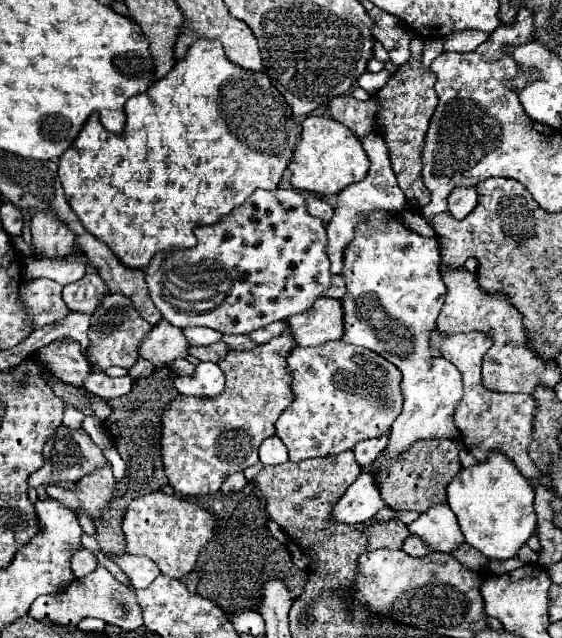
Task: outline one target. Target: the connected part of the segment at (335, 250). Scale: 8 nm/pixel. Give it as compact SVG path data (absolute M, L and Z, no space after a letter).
M365 136L363 140L363 148L371 160L371 168L369 168L369 174L357 182L357 184L351 184L349 188L345 188L343 192L337 194L337 204L335 204L335 214L333 214L333 220L327 224L327 238L329 238L329 244L327 244L327 256L331 260L331 272L333 274L341 274L341 268L343 268L343 254L345 254L345 248L351 244L351 238L355 234L355 226L365 218L369 216L371 212L375 210L385 210L385 212L401 212L403 210L403 204L405 204L405 194L403 190L397 186L397 180L395 180L395 174L389 162L389 154L387 154L387 146L383 142L383 138L379 136Z

